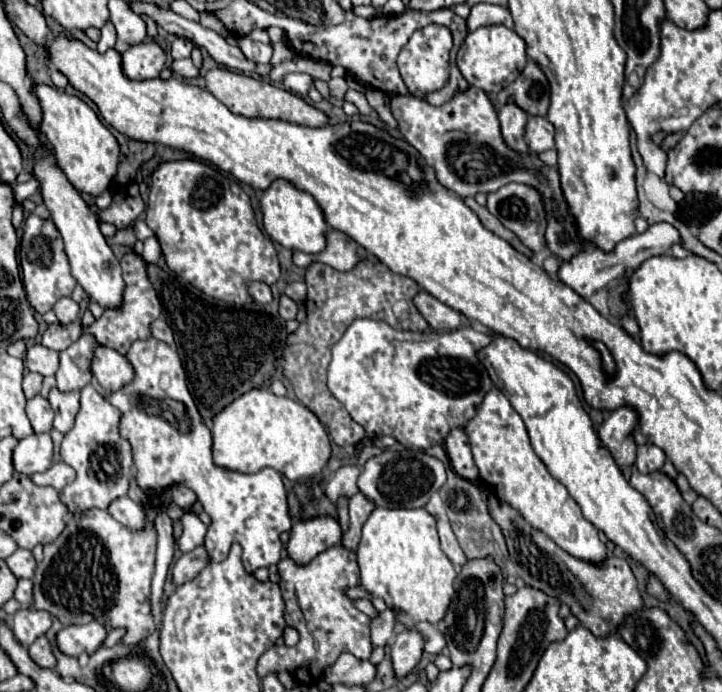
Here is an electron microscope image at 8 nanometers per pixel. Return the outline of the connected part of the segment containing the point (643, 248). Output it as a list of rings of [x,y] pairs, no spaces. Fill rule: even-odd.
[[[655,223],[655,225],[649,225],[649,229],[645,233],[635,233],[631,237],[623,239],[611,251],[603,251],[603,249],[595,247],[591,251],[585,251],[585,255],[579,255],[577,259],[571,259],[569,263],[563,263],[561,269],[559,269],[559,279],[565,285],[569,285],[573,291],[577,291],[583,299],[589,299],[595,291],[605,287],[609,281],[623,277],[625,273],[639,267],[645,259],[649,259],[653,255],[663,255],[675,243],[681,243],[679,231],[671,223]]]

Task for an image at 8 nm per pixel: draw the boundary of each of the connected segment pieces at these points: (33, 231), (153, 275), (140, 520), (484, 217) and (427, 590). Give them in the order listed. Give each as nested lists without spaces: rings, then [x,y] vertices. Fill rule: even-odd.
[[[31,213],[25,219],[25,233],[21,239],[21,253],[19,253],[19,263],[23,269],[23,287],[27,291],[27,299],[33,305],[37,313],[47,313],[59,297],[71,295],[73,287],[77,285],[75,277],[71,275],[67,255],[63,251],[63,239],[57,233],[57,227],[53,225],[51,219],[41,221],[35,213]]]
[[[149,265],[149,279],[155,285],[155,291],[159,295],[163,313],[167,317],[169,327],[173,327],[175,343],[179,357],[183,361],[183,367],[187,371],[189,391],[199,407],[199,413],[203,417],[205,425],[211,425],[215,415],[219,415],[229,403],[235,401],[235,397],[241,397],[245,391],[251,391],[255,387],[267,387],[271,381],[271,375],[275,371],[275,359],[281,357],[287,329],[281,317],[277,315],[277,305],[227,305],[217,299],[205,297],[201,291],[197,291],[191,283],[181,279],[173,271],[163,271],[157,265]]]
[[[121,497],[117,499],[117,503],[111,503],[109,513],[127,529],[139,531],[145,527],[147,519],[145,519],[145,509],[137,503],[133,503],[129,497]]]
[[[467,197],[465,203],[467,203],[467,205],[469,205],[477,215],[479,215],[481,223],[483,223],[489,231],[493,231],[497,237],[501,237],[501,239],[505,239],[505,241],[511,241],[511,233],[509,233],[509,229],[505,229],[505,227],[499,223],[499,219],[493,217],[485,207],[481,207],[473,197]]]
[[[375,507],[363,525],[363,535],[357,549],[357,561],[361,569],[361,585],[375,597],[381,597],[387,603],[387,607],[399,611],[403,615],[399,623],[405,623],[407,629],[413,629],[415,623],[419,621],[439,623],[443,619],[449,601],[453,597],[453,579],[457,577],[457,573],[449,557],[441,551],[437,521],[425,507],[421,509]]]

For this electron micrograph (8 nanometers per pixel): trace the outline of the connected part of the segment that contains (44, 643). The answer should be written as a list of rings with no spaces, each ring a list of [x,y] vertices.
[[[39,637],[33,645],[29,645],[29,655],[31,659],[45,669],[55,669],[55,655],[51,651],[51,645],[45,637]]]

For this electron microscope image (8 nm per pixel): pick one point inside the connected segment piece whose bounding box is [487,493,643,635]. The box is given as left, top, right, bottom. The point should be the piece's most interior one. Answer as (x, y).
(600, 594)

